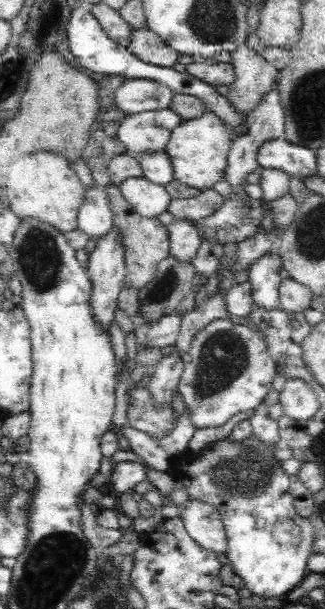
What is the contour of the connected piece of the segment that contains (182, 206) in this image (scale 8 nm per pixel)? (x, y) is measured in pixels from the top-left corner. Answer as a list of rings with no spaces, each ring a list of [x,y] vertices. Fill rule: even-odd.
[[[208,188],[201,192],[196,198],[178,199],[172,198],[168,205],[168,212],[174,218],[189,218],[198,220],[202,217],[210,216],[226,200],[213,188]]]

